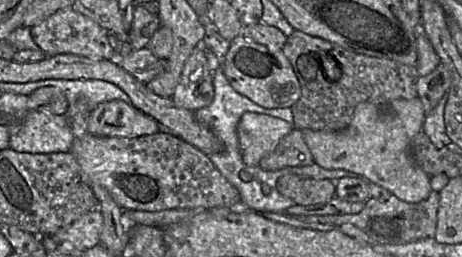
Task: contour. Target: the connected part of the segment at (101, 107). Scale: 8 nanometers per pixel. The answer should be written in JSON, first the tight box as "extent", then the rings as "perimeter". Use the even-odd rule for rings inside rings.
{"extent":[88,100,160,138],"perimeter":[[[122,100],[99,103],[91,111],[88,132],[100,137],[135,138],[160,132],[160,124],[151,116]]]}

